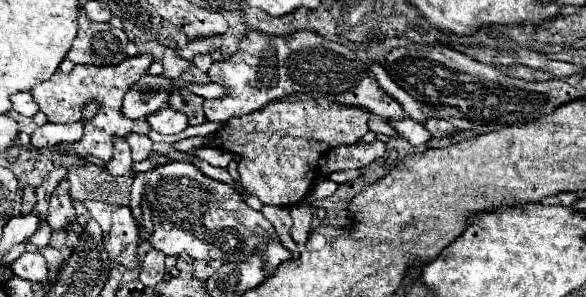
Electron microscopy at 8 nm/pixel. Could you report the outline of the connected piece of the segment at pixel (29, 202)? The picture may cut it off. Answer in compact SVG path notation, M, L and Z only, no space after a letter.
M25 187L23 191L23 205L21 205L21 213L27 215L31 213L35 207L35 189L33 187Z

